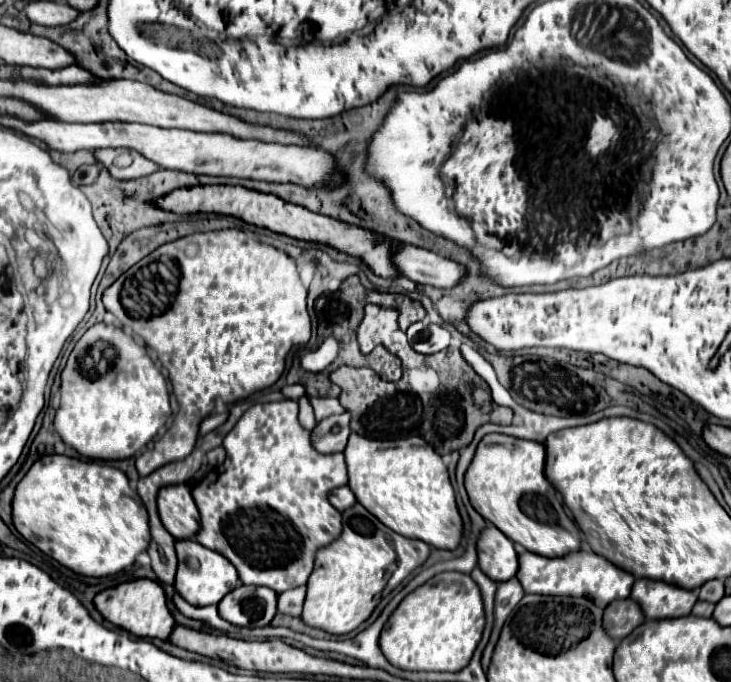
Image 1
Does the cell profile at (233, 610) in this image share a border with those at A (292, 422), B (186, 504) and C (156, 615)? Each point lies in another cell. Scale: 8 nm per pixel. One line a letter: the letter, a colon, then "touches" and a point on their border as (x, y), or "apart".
A: touches (260, 585)
B: apart
C: apart

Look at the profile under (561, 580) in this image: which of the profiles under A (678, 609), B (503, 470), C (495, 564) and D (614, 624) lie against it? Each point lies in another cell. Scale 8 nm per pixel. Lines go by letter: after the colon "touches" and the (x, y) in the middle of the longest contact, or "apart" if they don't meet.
A: touches (631, 588)
B: touches (555, 556)
C: touches (518, 565)
D: touches (615, 600)

